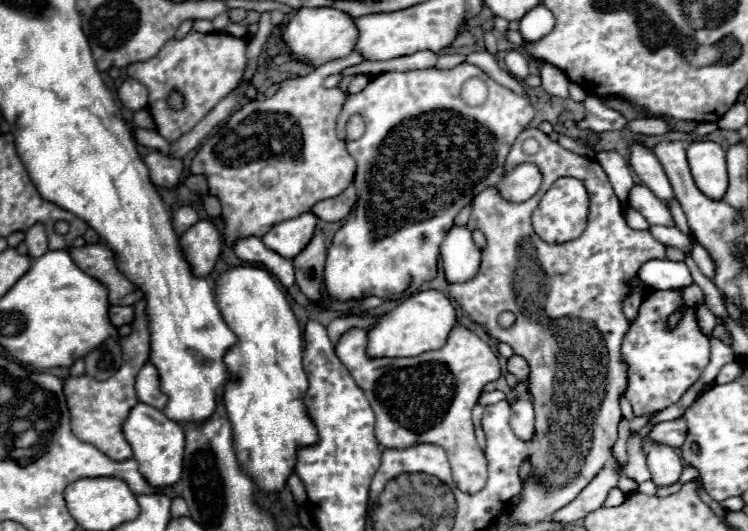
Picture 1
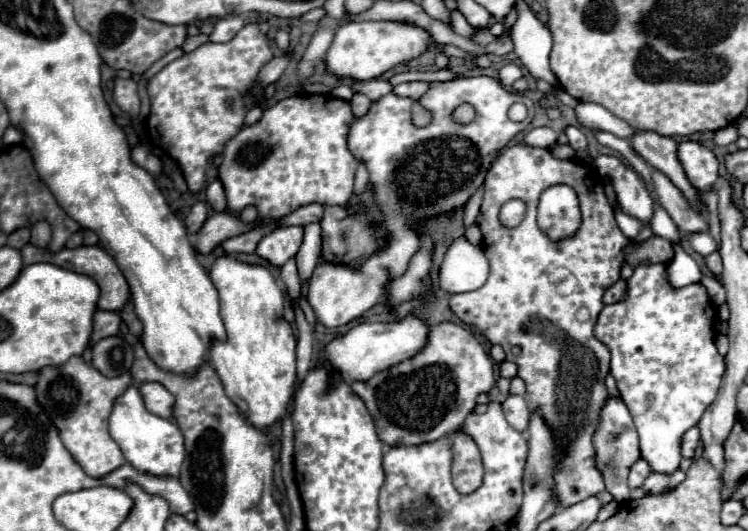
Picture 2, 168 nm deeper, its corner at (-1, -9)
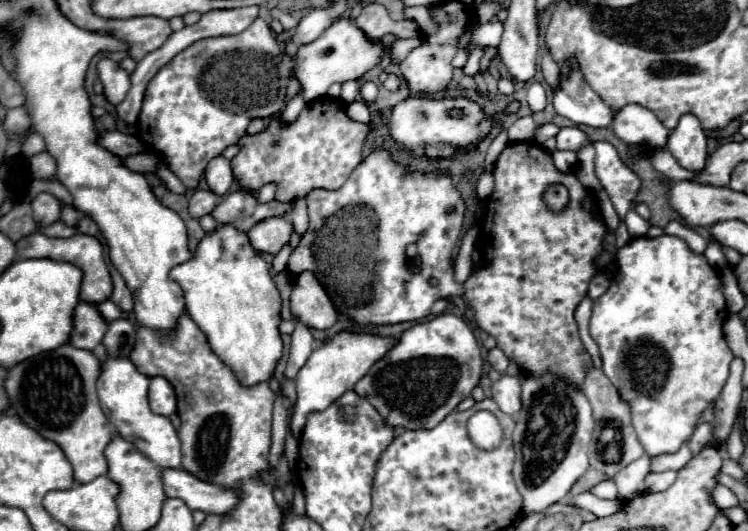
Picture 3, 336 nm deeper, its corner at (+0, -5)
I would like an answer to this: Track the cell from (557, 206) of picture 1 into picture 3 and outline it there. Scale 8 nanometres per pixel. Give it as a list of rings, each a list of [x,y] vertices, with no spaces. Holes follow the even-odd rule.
[[[548,185],[544,191],[544,203],[552,213],[562,213],[568,207],[568,189],[564,185]]]

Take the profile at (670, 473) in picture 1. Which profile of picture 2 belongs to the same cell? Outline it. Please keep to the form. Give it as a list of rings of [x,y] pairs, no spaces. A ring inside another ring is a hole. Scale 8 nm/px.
[[[643,263],[643,265],[637,265],[633,269],[633,275],[627,279],[627,297],[621,301],[621,303],[611,303],[611,305],[605,305],[597,317],[597,323],[595,323],[595,337],[609,349],[611,353],[611,373],[617,381],[617,389],[619,389],[619,395],[623,397],[625,405],[629,407],[631,415],[633,415],[633,421],[635,421],[635,427],[637,427],[637,433],[639,433],[639,445],[641,445],[641,457],[651,465],[651,469],[655,473],[673,473],[675,469],[679,469],[679,461],[681,461],[681,439],[683,439],[683,433],[687,429],[691,429],[693,425],[699,423],[703,411],[715,401],[717,397],[717,391],[721,387],[721,379],[723,379],[723,373],[725,373],[725,361],[723,357],[717,353],[717,347],[715,347],[715,319],[717,319],[717,307],[711,305],[713,301],[709,299],[707,295],[707,289],[701,285],[701,283],[691,283],[691,285],[685,285],[681,289],[675,289],[669,285],[667,281],[667,263]]]

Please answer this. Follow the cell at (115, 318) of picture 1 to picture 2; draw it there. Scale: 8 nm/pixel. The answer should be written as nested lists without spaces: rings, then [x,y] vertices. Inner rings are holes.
[[[95,311],[93,315],[93,333],[91,333],[91,339],[89,339],[89,345],[83,353],[83,357],[87,359],[87,362],[91,361],[91,347],[105,339],[105,337],[111,337],[119,331],[119,325],[121,325],[121,317],[113,311]]]

